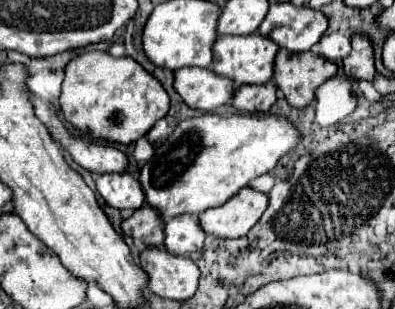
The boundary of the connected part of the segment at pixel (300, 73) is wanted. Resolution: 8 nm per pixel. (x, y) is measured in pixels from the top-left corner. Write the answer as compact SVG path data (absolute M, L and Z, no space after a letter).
M280 48L274 64L274 82L290 106L306 108L316 88L336 74L338 66L314 52L290 52Z

